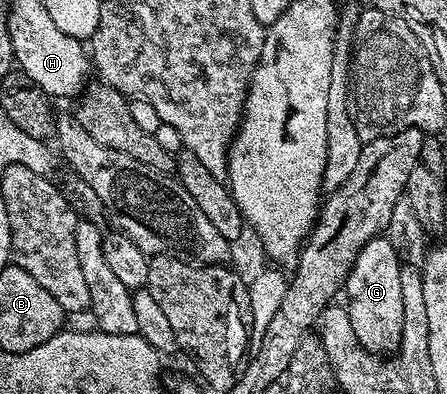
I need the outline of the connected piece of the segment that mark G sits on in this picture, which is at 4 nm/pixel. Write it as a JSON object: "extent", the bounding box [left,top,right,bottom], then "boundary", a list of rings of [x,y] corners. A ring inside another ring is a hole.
{"extent":[343,237,405,357],"boundary":[[[385,237],[372,239],[363,245],[343,288],[343,295],[349,298],[347,310],[358,343],[378,357],[385,357],[388,351],[396,352],[401,346],[401,334],[405,328],[402,266],[402,256]]]}

